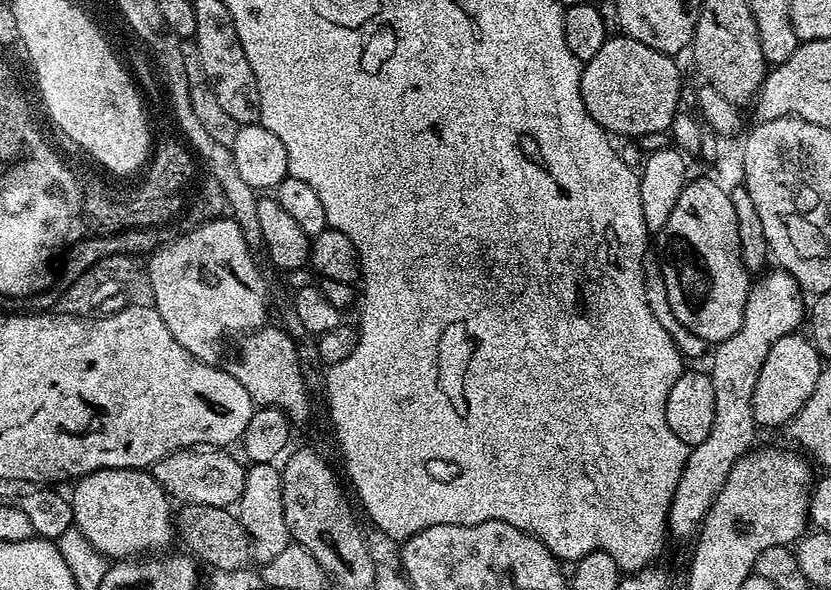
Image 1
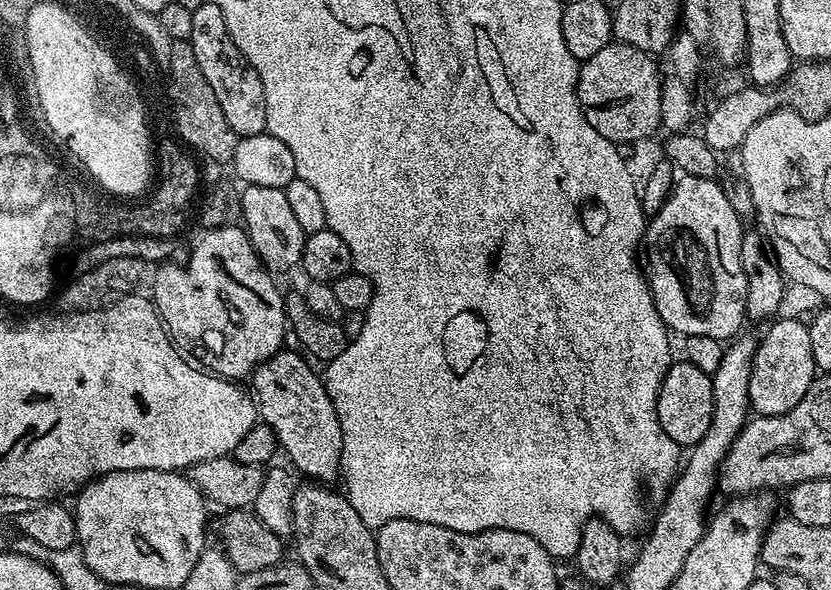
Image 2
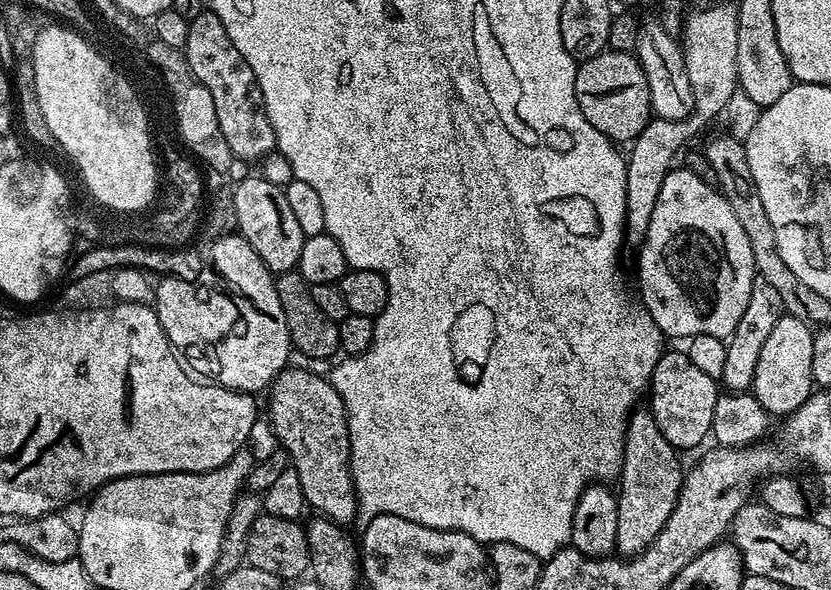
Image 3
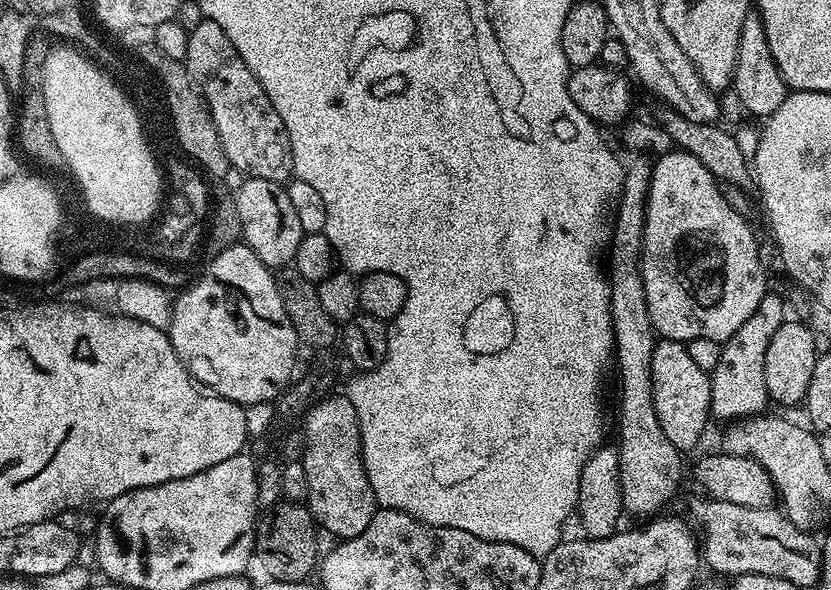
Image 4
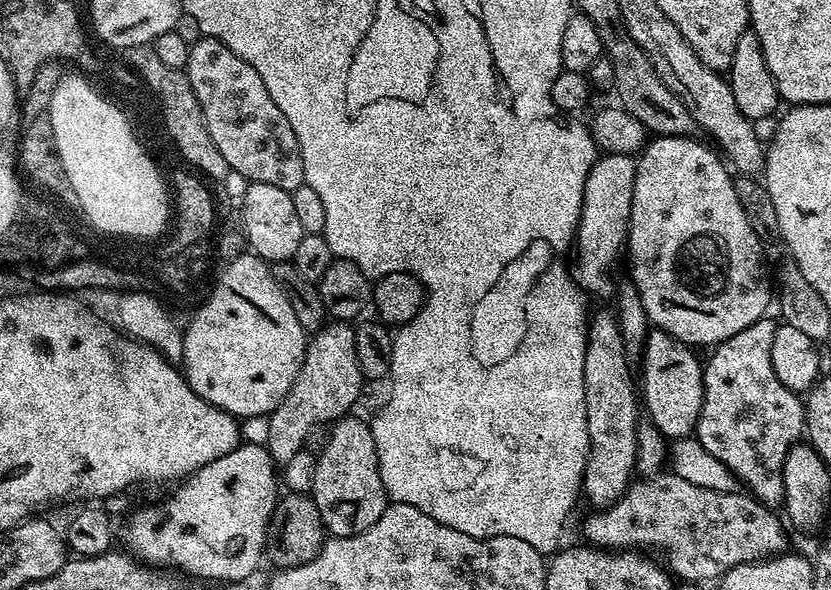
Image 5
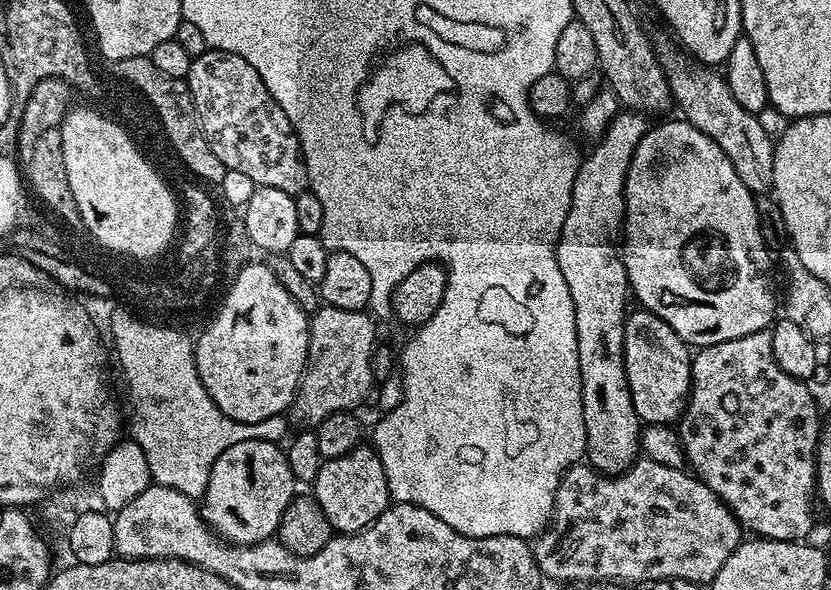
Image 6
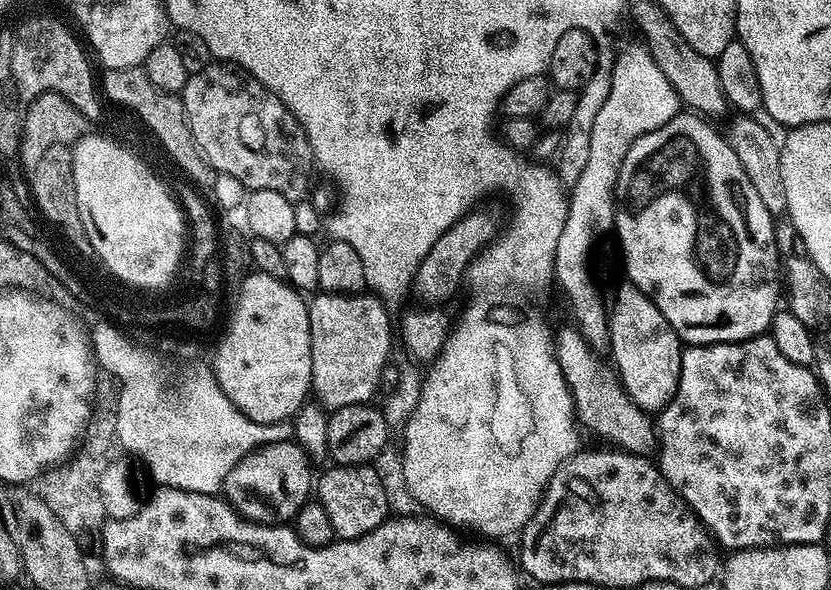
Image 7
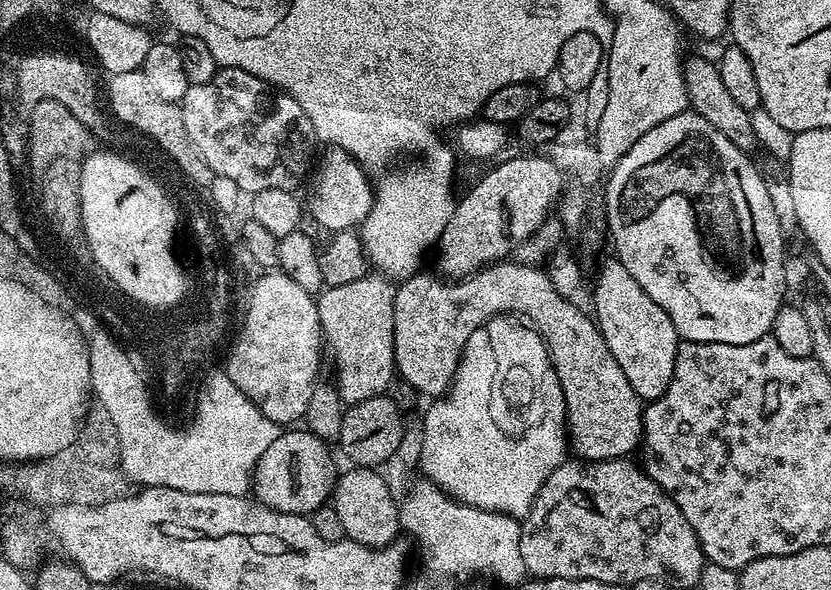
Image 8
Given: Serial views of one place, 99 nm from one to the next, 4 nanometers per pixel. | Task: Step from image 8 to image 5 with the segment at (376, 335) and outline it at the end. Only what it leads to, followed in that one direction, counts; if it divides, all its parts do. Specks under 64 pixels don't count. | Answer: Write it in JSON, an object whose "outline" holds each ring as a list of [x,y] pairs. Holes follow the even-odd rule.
{"outline":[[[345,321],[325,323],[307,343],[303,364],[295,376],[286,398],[270,412],[267,421],[267,442],[271,458],[283,467],[305,447],[308,432],[347,415],[364,385],[364,377],[356,356],[355,329]]]}

